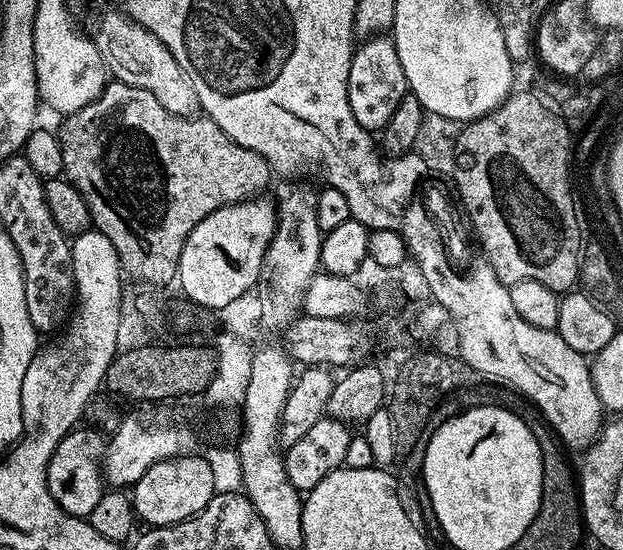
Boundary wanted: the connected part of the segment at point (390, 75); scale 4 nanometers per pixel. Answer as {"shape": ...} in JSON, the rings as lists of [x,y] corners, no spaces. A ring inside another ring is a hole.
{"shape":[[[374,36],[367,39],[353,51],[348,79],[348,97],[350,110],[354,110],[354,118],[358,118],[358,126],[376,134],[383,129],[393,117],[404,96],[409,95],[409,86],[398,59],[396,43],[388,36]]]}

